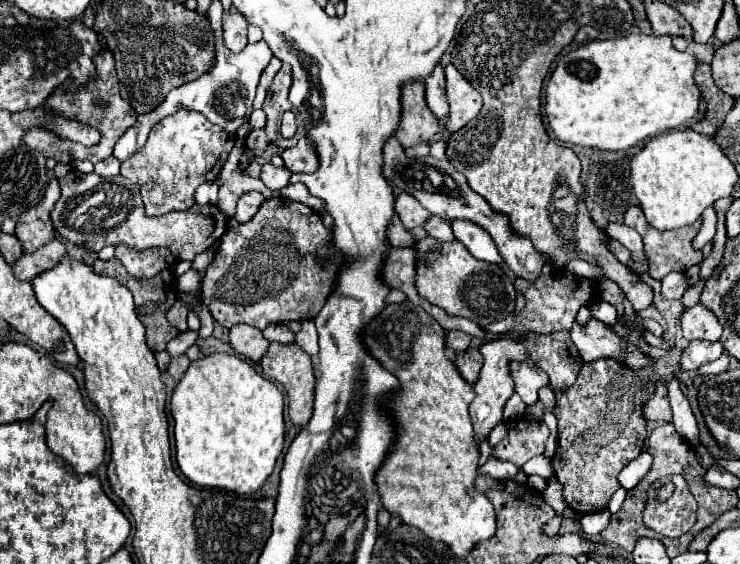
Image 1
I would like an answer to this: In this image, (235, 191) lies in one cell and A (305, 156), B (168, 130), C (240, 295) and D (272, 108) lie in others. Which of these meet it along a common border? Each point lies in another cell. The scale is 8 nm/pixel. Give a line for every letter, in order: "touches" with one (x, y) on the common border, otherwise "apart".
A: apart
B: touches (223, 164)
C: touches (272, 196)
D: apart

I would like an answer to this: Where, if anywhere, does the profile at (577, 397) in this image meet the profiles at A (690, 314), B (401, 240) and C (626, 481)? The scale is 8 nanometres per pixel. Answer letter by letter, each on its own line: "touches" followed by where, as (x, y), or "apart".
A: apart
B: apart
C: touches (625, 466)

